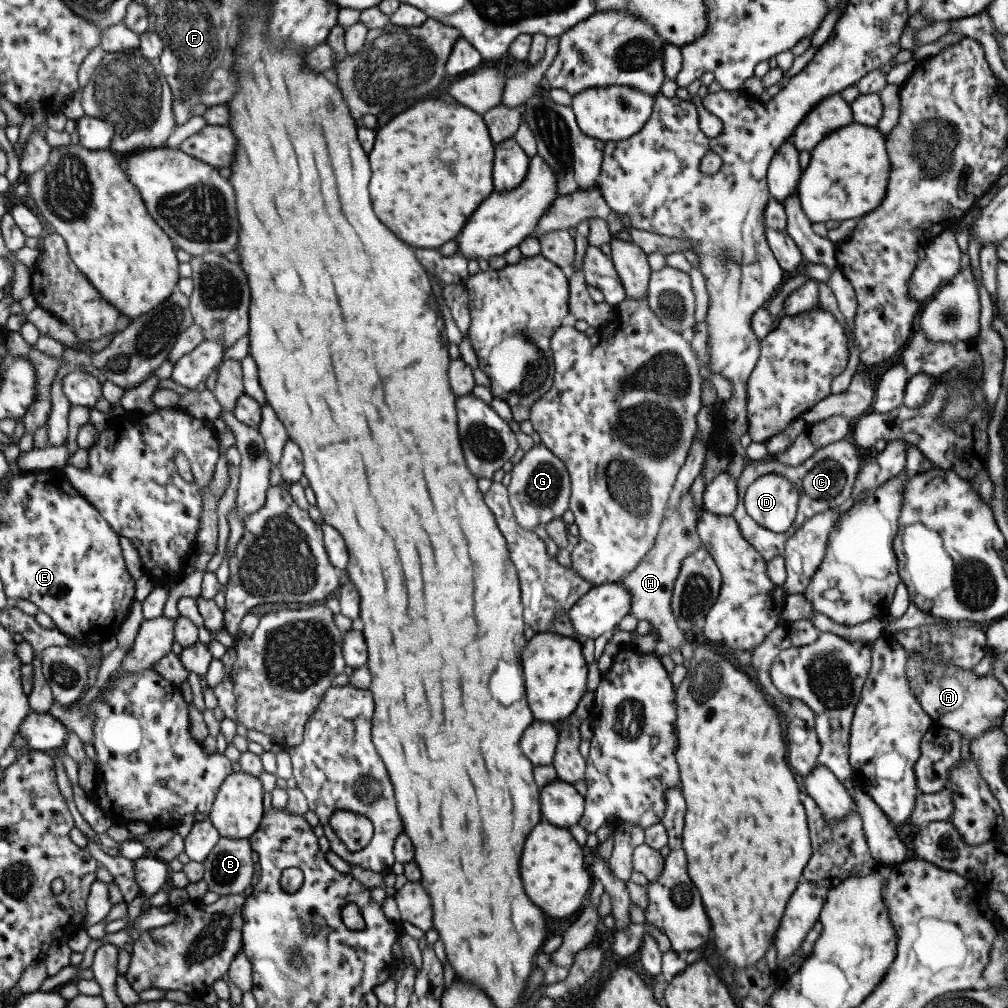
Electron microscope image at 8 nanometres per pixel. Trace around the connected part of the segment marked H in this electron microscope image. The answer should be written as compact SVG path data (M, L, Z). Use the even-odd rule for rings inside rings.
M683 494L681 502L674 511L666 513L660 522L653 547L627 576L617 580L631 594L631 608L629 614L637 620L647 620L660 636L660 640L667 644L670 650L681 652L685 644L684 630L675 624L670 611L670 596L672 586L677 578L679 566L685 557L702 546L696 533L695 504L691 494Z

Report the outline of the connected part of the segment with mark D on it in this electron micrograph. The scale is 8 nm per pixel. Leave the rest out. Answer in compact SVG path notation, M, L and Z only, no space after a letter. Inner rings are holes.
M780 475L761 476L744 493L744 509L764 529L781 532L794 521L799 491Z

